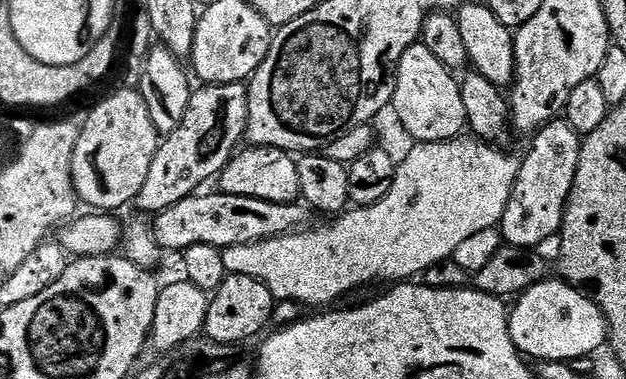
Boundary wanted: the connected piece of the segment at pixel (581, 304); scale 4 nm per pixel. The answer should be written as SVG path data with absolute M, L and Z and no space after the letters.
M554 277L555 279L543 279L532 282L528 291L523 292L514 300L509 311L509 322L511 324L511 336L513 345L520 355L531 361L557 361L558 363L571 363L577 358L592 356L595 349L608 342L609 332L607 330L607 319L603 311L597 306L590 295L582 292L577 287L572 287L566 279Z

